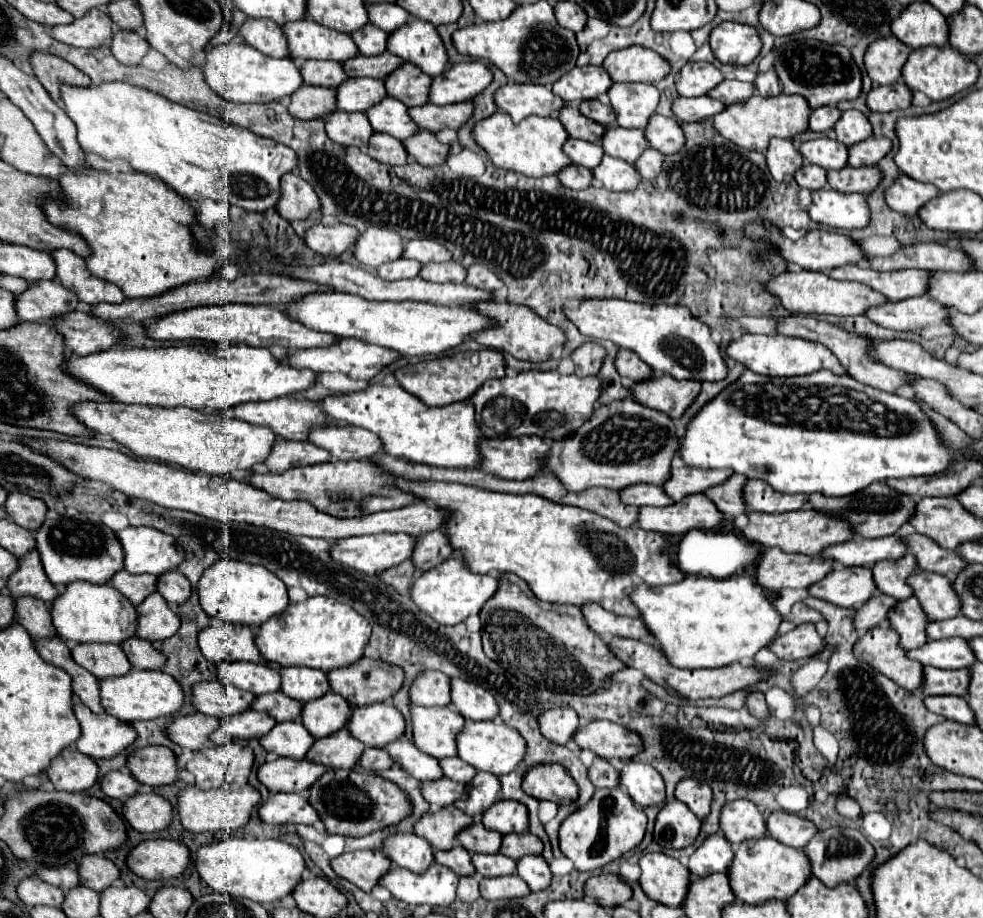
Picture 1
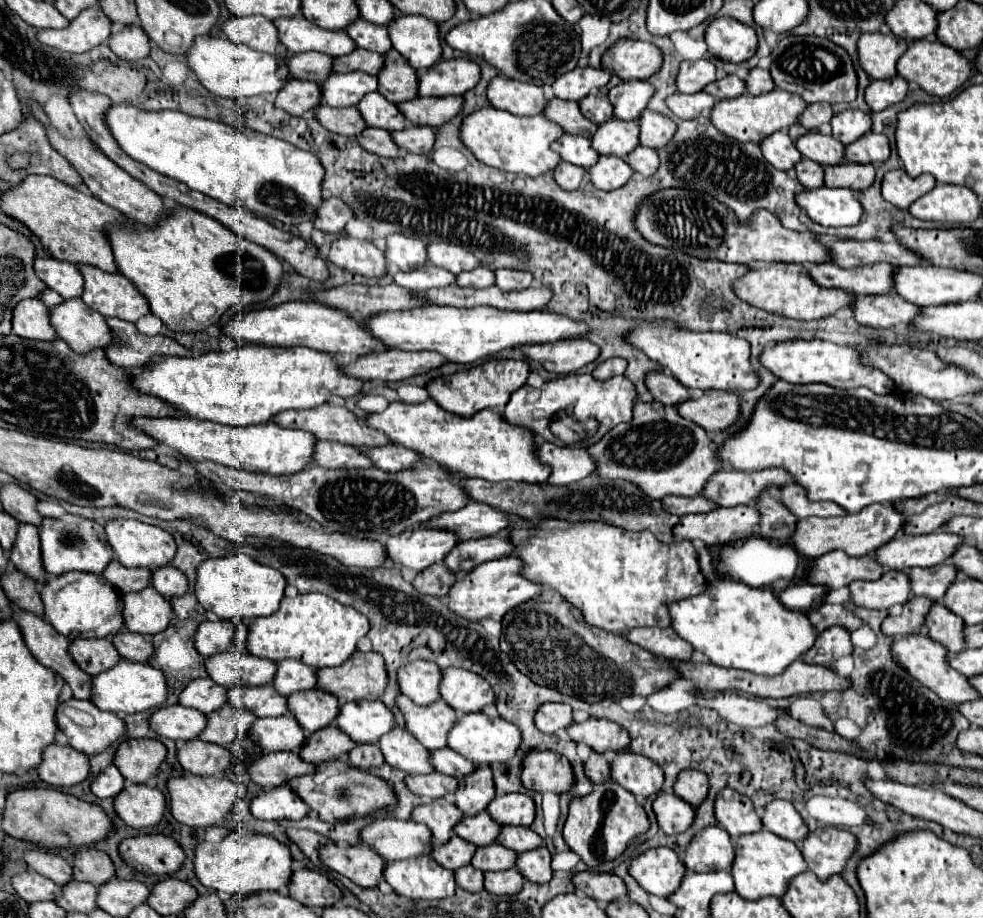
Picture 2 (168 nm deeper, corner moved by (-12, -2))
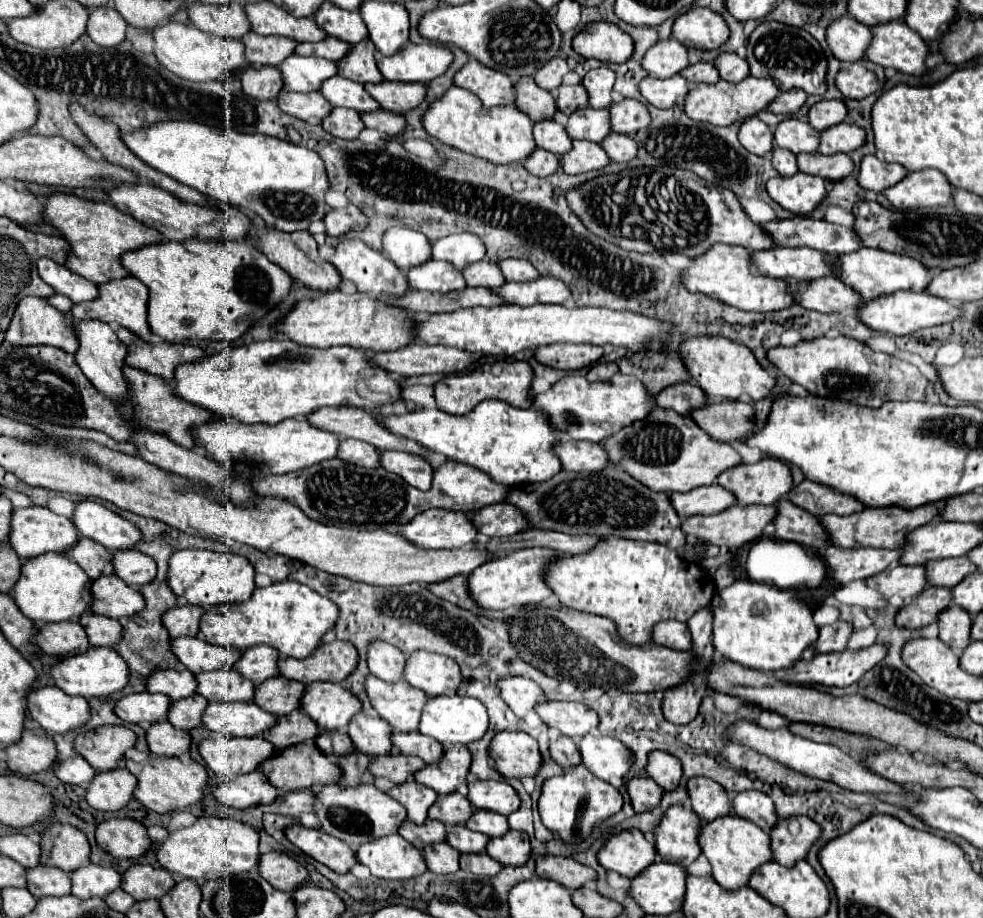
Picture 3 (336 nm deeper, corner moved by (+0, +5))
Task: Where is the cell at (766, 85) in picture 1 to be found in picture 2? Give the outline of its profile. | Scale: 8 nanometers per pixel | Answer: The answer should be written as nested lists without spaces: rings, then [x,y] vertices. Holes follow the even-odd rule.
[[[753,67],[745,79],[745,87],[751,95],[761,95],[761,93],[769,93],[775,89],[775,83],[771,81],[769,71]]]

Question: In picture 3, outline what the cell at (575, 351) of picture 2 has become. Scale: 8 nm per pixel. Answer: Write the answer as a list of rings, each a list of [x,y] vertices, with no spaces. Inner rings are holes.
[[[555,344],[555,346],[539,346],[535,350],[535,358],[551,368],[559,370],[577,370],[595,364],[603,356],[601,346],[587,344]]]

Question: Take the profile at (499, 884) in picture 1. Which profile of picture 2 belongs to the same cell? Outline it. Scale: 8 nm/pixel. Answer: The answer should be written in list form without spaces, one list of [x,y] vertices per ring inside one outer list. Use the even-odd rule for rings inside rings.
[[[515,867],[505,871],[495,871],[495,873],[483,873],[483,875],[485,875],[483,881],[485,889],[495,895],[511,895],[519,891],[523,885],[523,875]]]

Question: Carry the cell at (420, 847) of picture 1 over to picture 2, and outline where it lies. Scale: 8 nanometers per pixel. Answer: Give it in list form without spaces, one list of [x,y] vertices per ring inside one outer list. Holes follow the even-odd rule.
[[[377,817],[371,819],[359,831],[361,843],[373,847],[383,859],[411,859],[431,851],[431,831],[427,825],[415,821],[403,821],[395,817]]]

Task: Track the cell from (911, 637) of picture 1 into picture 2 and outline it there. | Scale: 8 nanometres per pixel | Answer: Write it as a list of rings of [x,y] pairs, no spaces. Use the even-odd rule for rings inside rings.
[[[935,603],[927,615],[925,625],[929,627],[929,637],[941,645],[945,645],[953,655],[965,649],[963,645],[963,629],[965,623],[959,615],[951,613],[945,605]]]

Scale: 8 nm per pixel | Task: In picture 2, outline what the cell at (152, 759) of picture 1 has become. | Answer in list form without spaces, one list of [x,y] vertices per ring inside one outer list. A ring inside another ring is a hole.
[[[125,739],[123,743],[119,743],[115,757],[113,757],[113,765],[119,769],[119,773],[123,775],[125,781],[133,781],[133,783],[145,783],[157,769],[159,763],[165,761],[165,745],[157,739]]]

